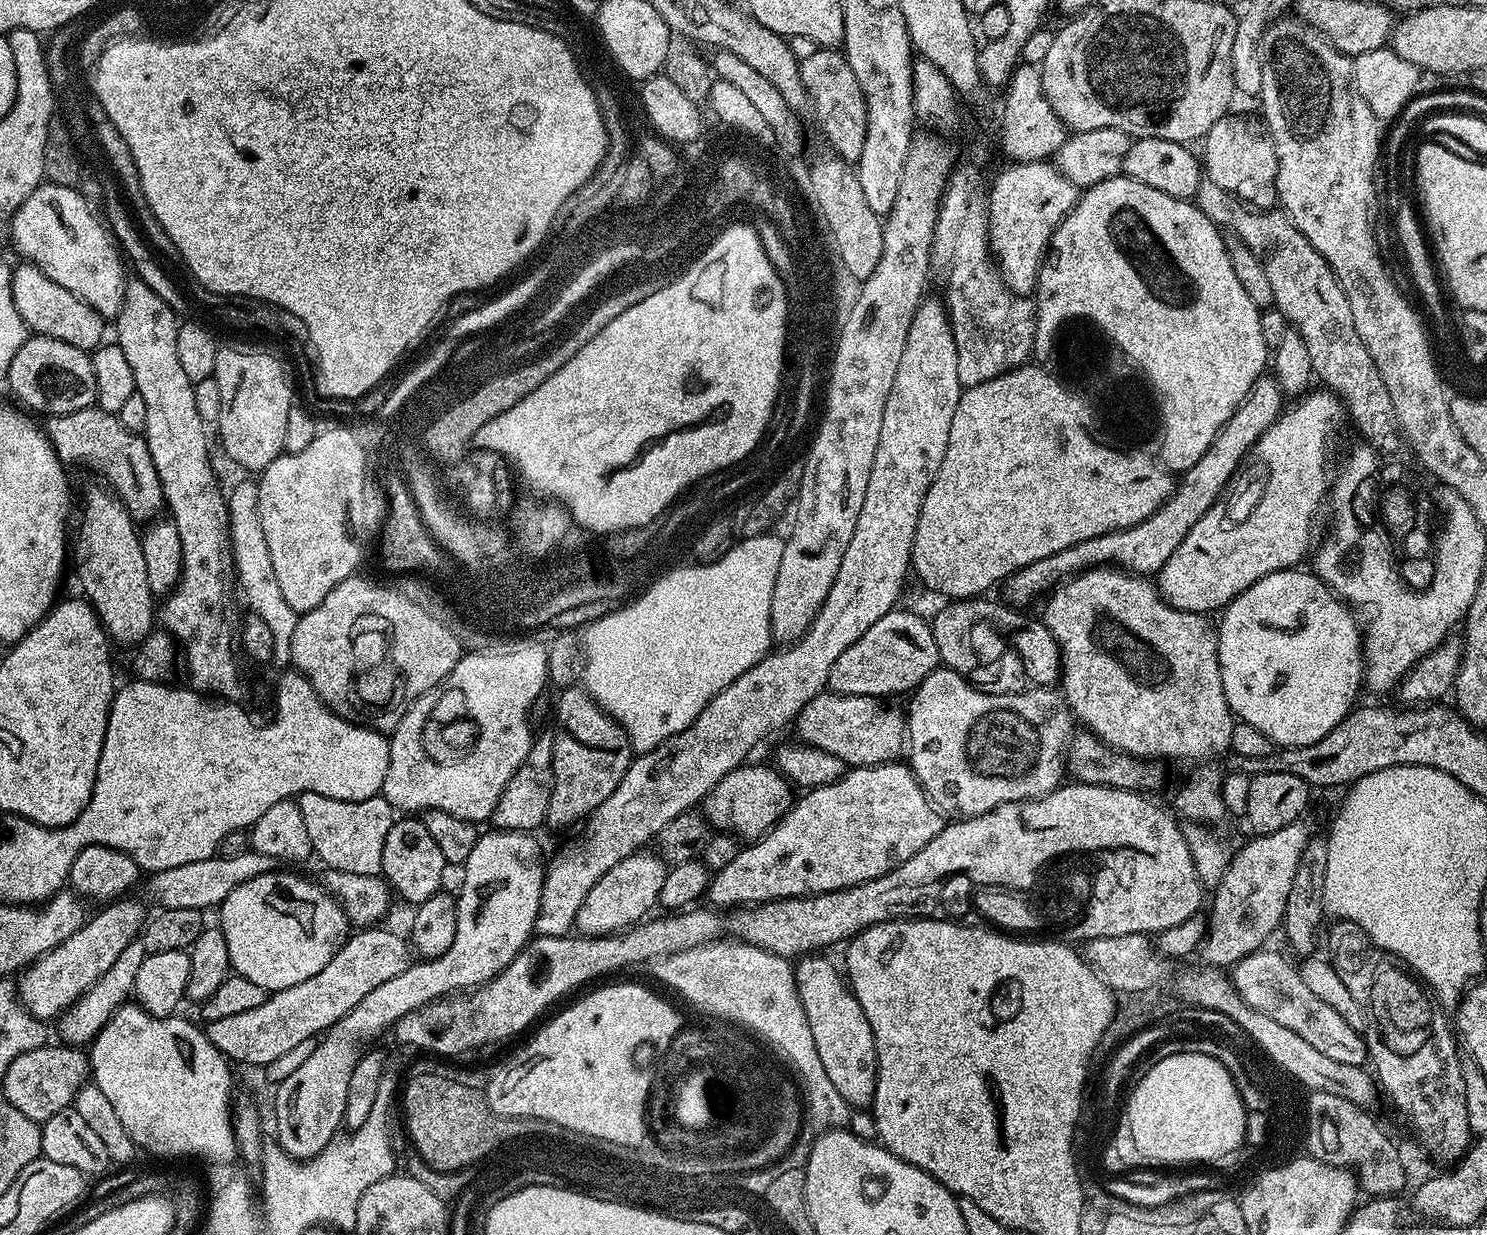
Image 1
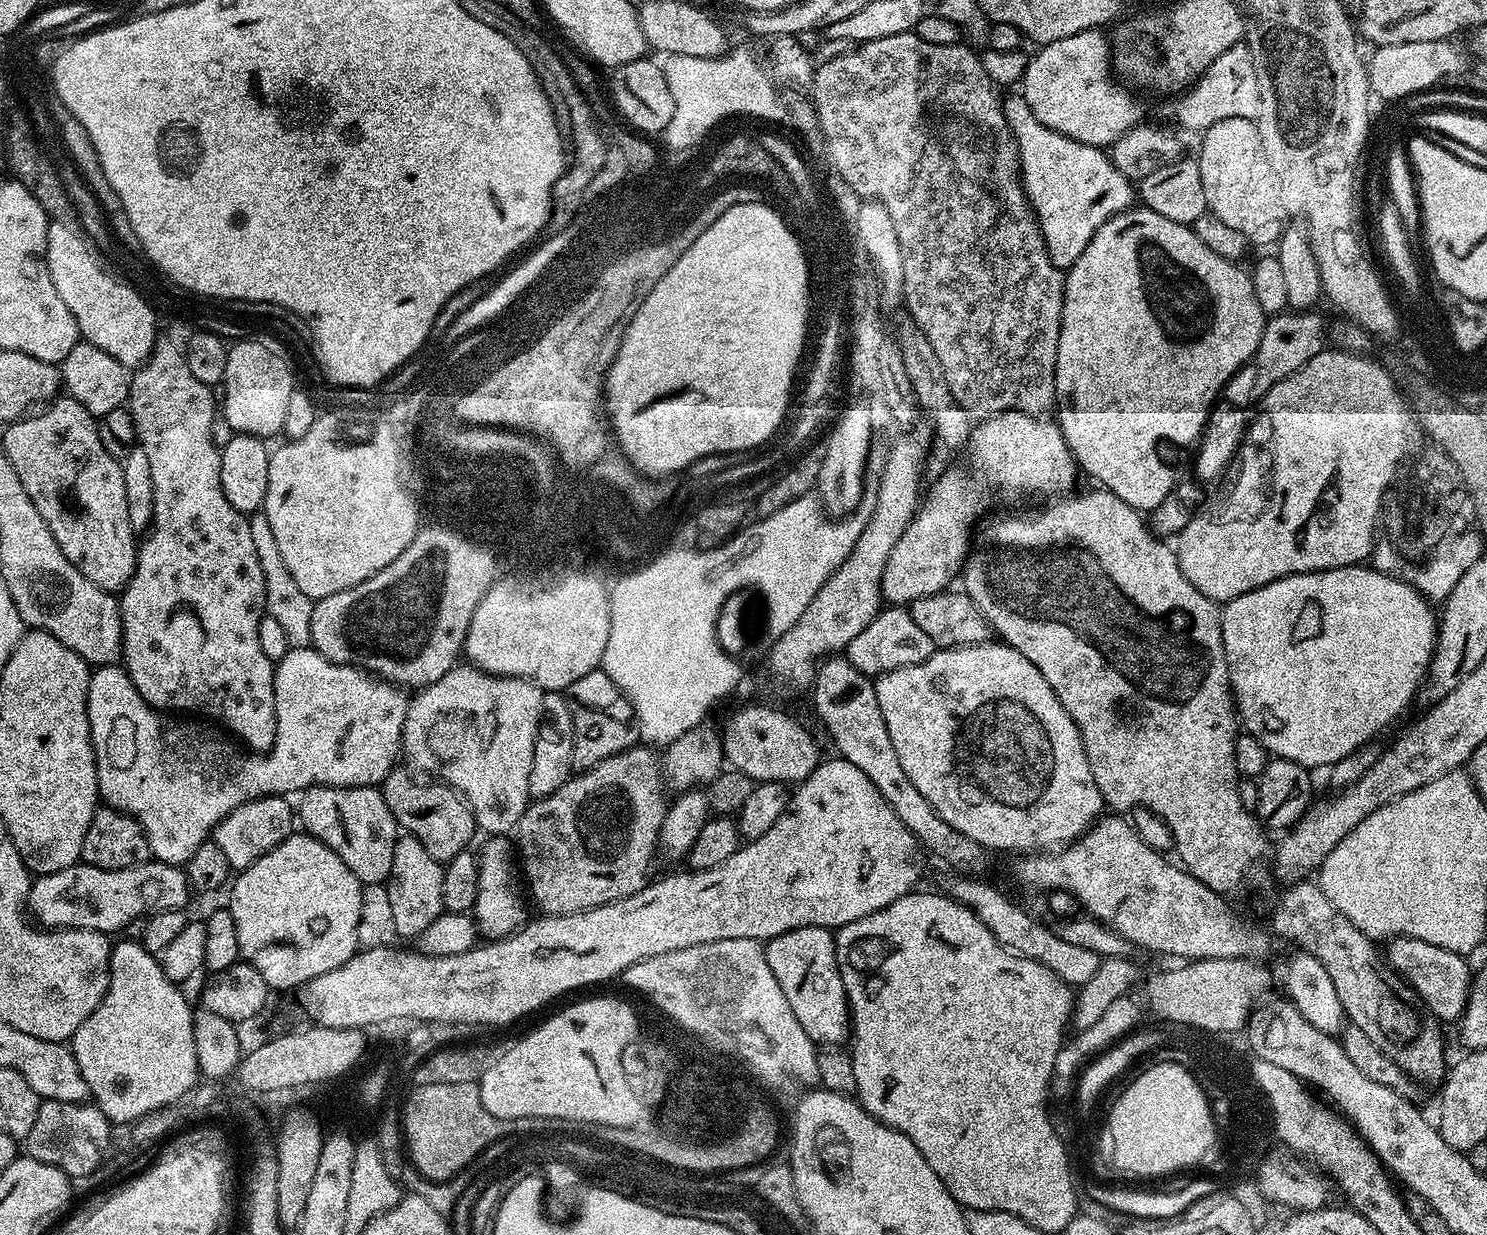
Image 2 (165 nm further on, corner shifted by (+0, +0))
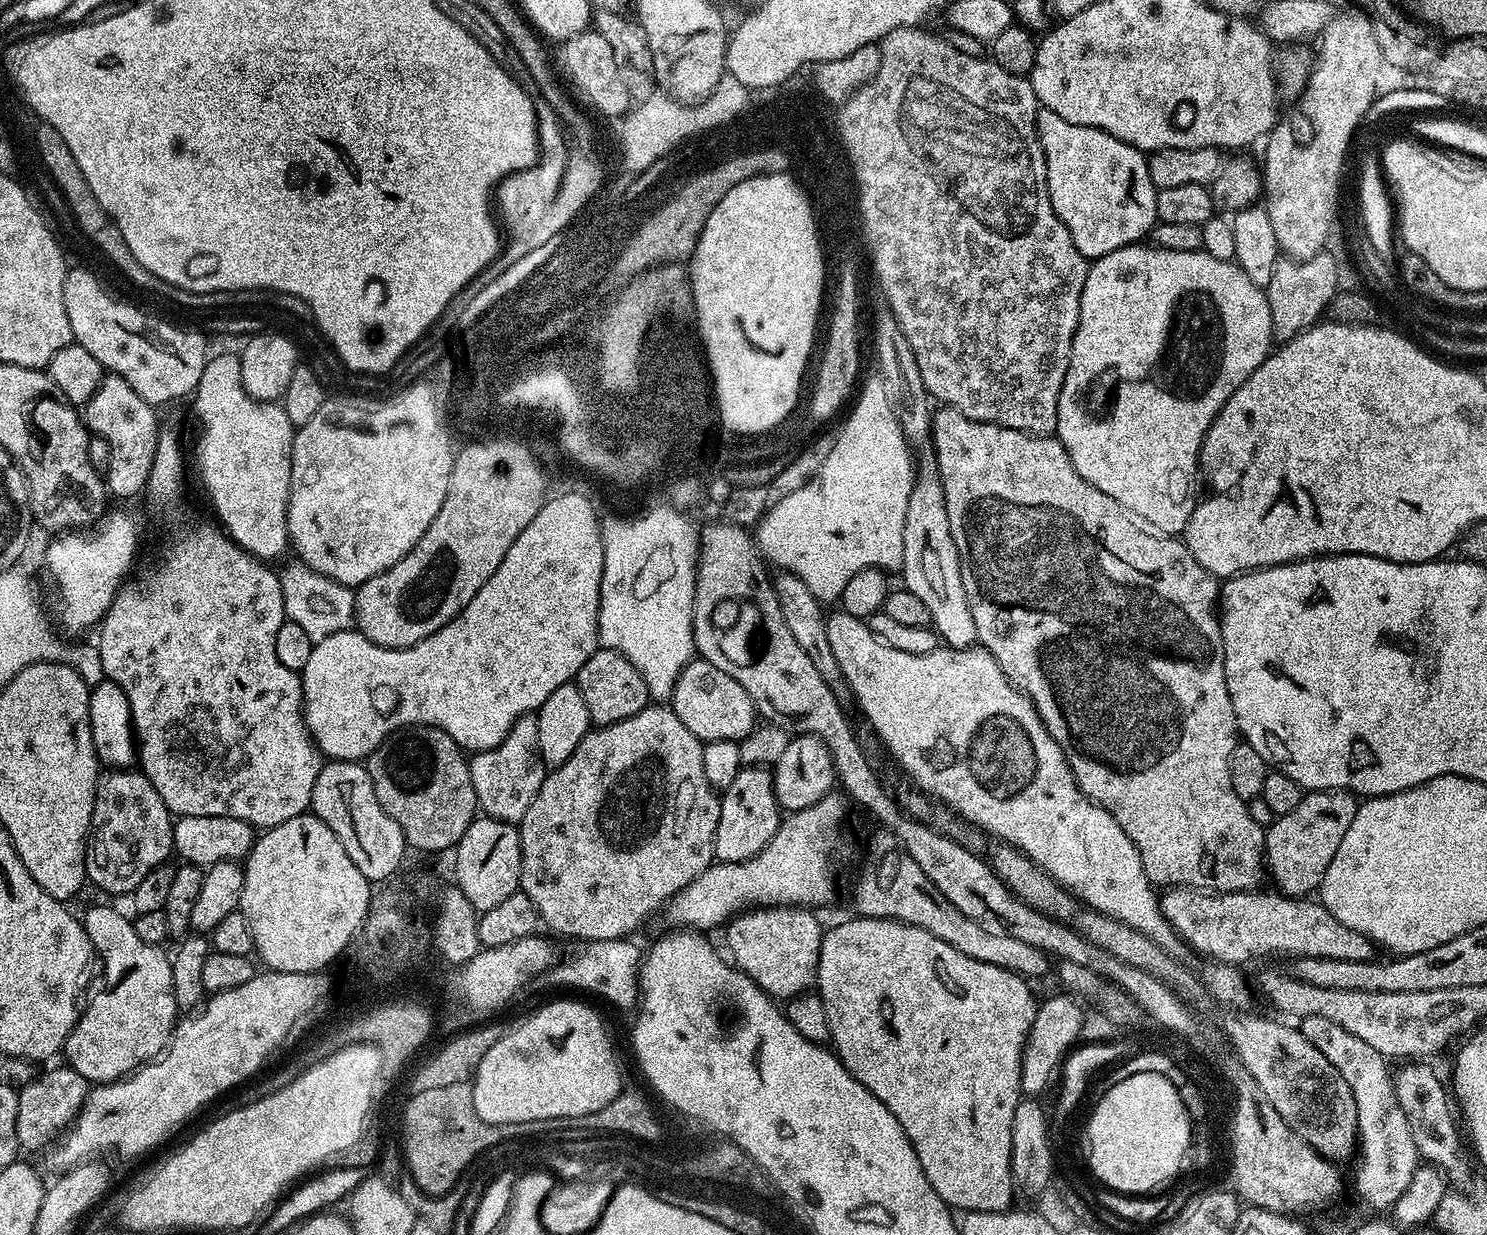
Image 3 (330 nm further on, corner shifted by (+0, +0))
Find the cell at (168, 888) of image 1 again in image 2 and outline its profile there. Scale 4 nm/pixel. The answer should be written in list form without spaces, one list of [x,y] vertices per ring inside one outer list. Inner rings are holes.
[[[149,858],[143,864],[135,864],[122,870],[102,870],[86,863],[66,866],[54,874],[36,876],[28,891],[27,911],[37,925],[46,928],[85,928],[115,934],[123,933],[130,922],[158,914],[162,910],[184,908],[190,897],[187,871],[174,864],[164,864],[158,859]]]

